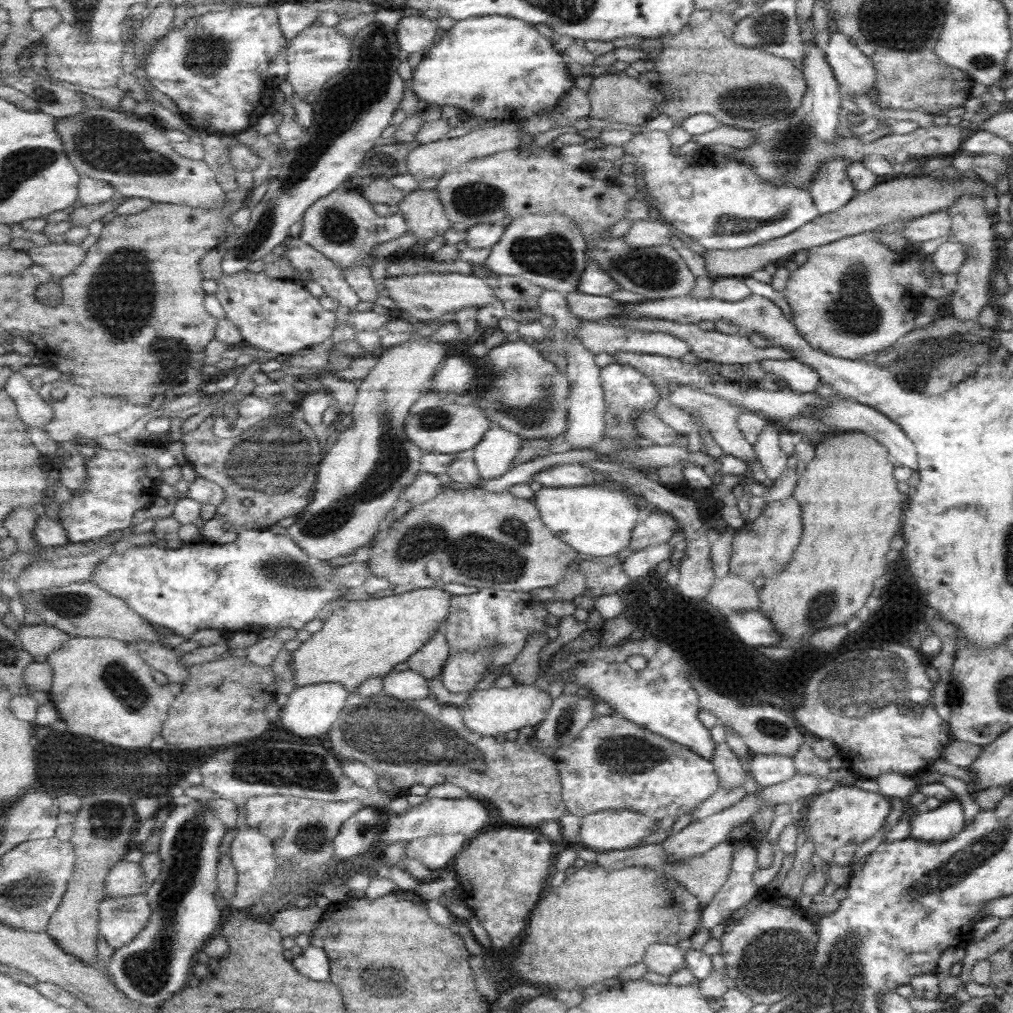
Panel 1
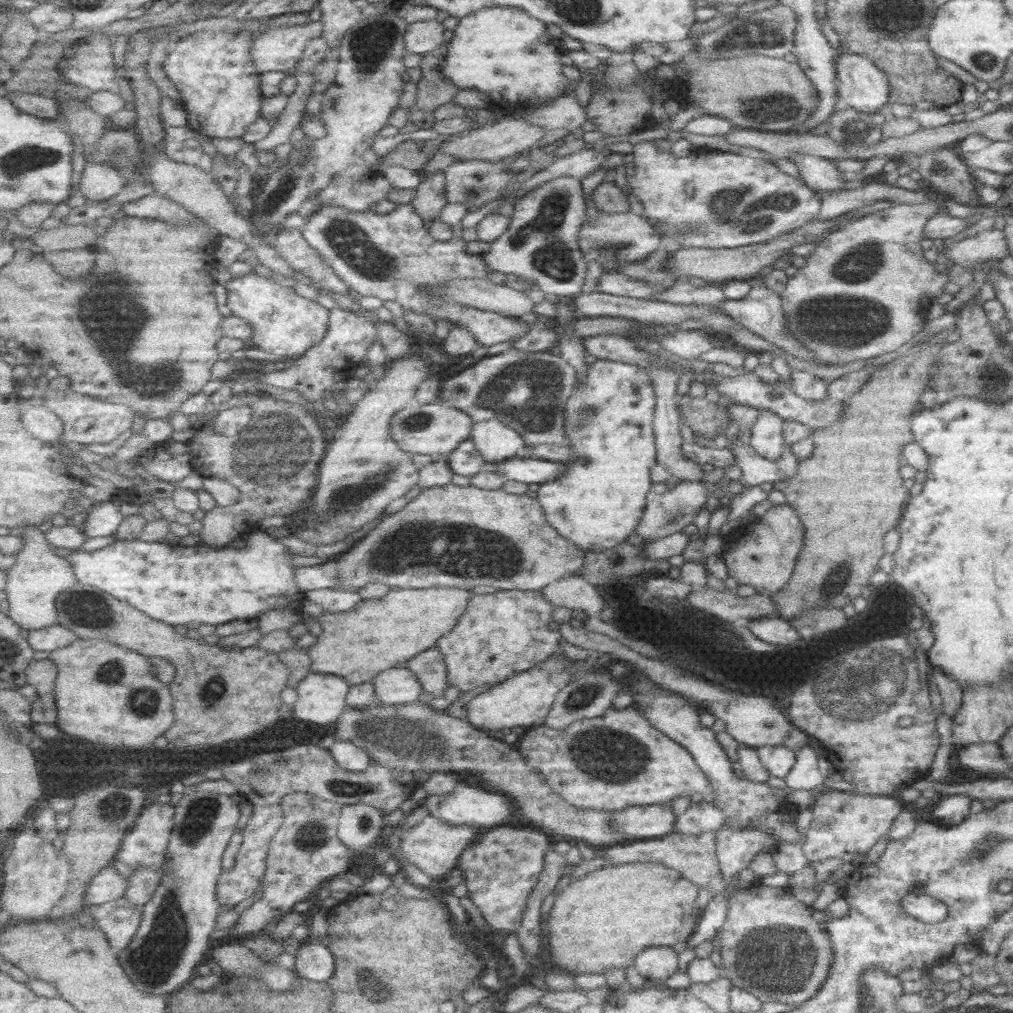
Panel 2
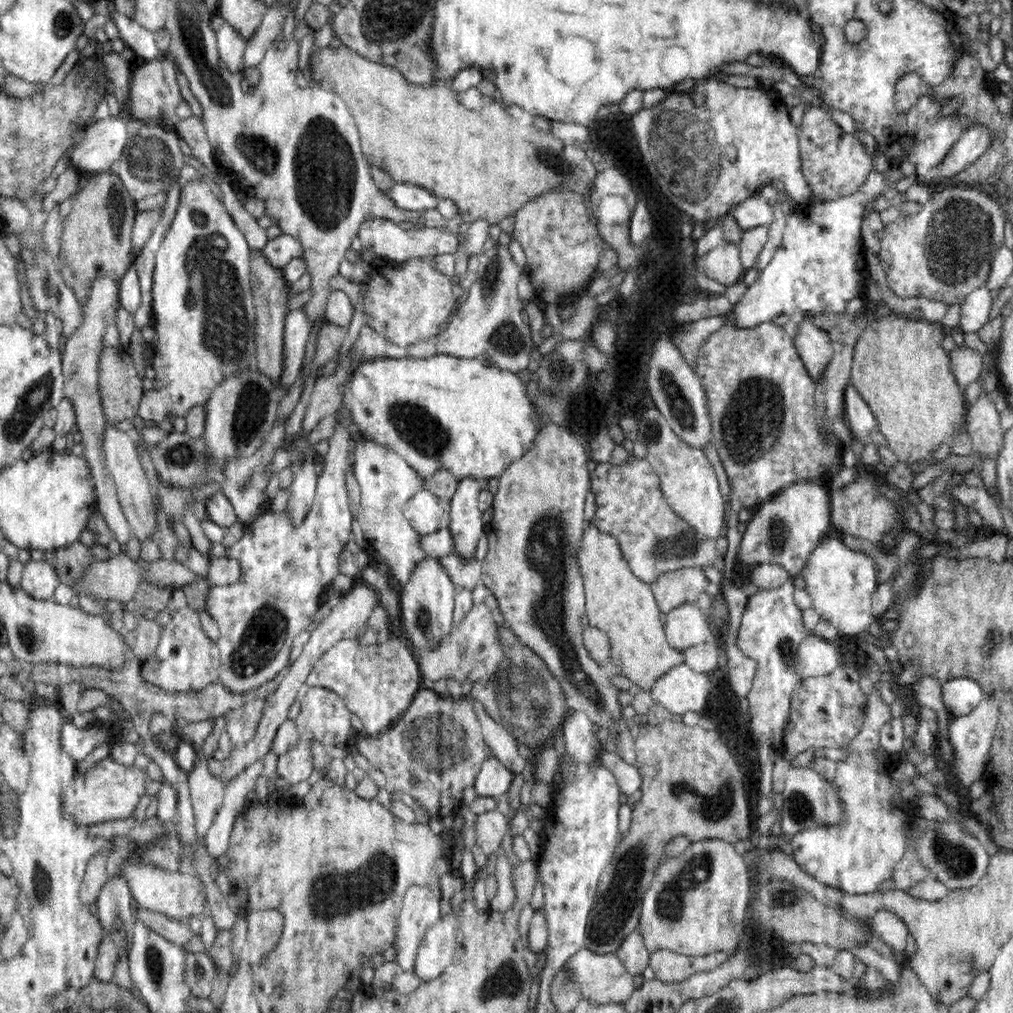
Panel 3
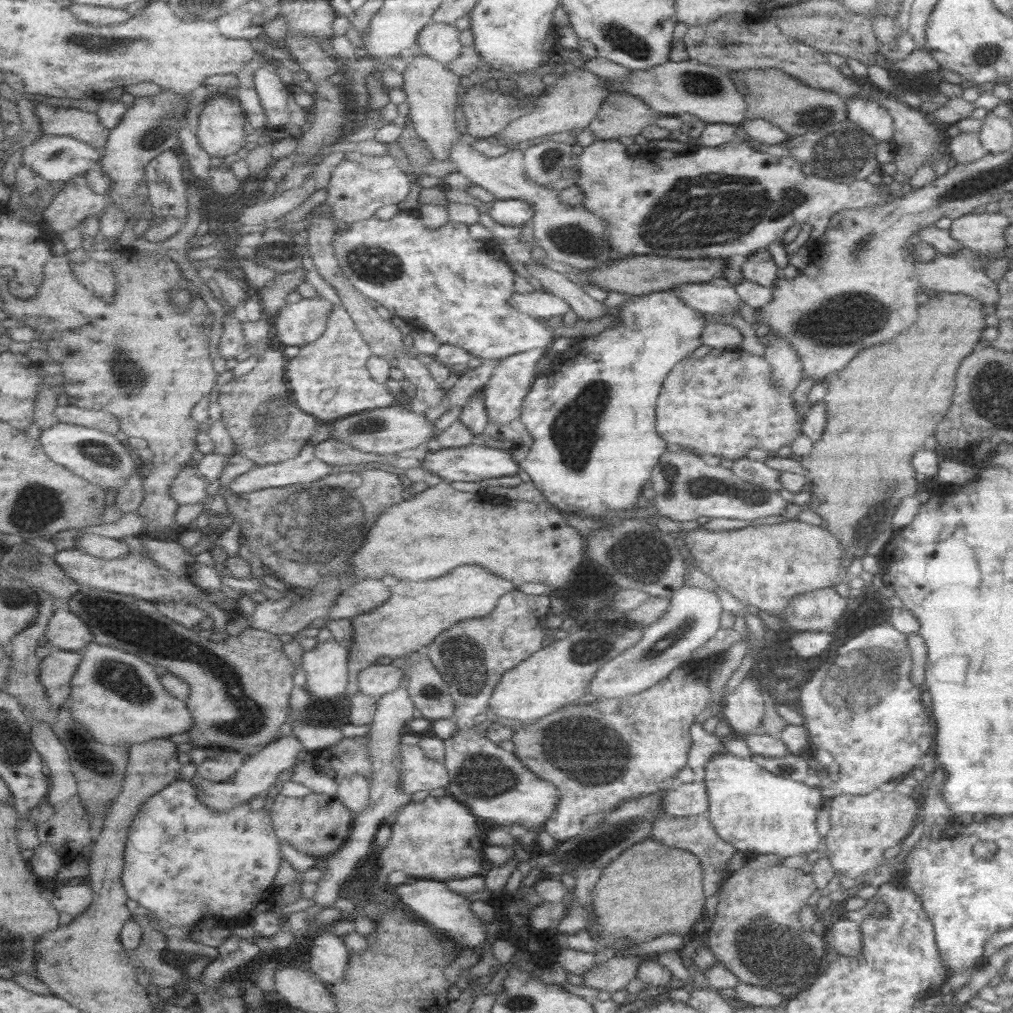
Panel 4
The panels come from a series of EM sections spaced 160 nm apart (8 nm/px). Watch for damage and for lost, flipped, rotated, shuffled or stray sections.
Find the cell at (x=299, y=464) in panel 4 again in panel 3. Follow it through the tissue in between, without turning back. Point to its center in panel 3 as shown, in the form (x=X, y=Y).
(x=495, y=779)

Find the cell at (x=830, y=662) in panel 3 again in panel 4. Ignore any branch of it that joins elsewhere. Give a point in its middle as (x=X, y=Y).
(x=354, y=792)

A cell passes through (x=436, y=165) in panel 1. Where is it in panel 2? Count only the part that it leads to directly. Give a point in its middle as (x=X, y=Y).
(x=507, y=138)

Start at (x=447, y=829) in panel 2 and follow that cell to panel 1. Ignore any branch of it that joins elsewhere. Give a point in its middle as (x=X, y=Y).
(x=437, y=852)

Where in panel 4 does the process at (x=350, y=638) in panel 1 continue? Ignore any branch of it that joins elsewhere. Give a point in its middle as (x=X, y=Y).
(x=418, y=612)

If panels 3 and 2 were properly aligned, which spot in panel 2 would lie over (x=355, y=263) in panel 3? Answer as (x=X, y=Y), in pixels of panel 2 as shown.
(x=749, y=353)

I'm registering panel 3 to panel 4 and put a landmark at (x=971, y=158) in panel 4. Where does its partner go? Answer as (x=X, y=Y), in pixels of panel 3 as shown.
(x=161, y=40)

